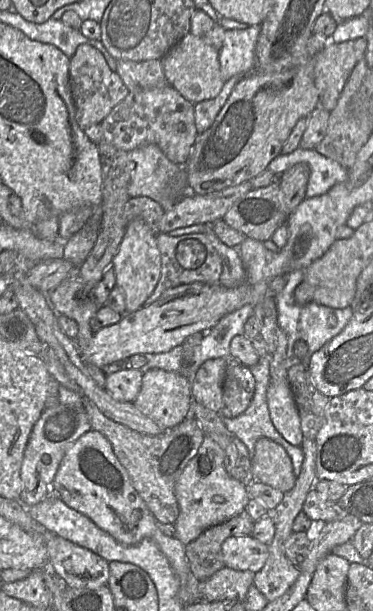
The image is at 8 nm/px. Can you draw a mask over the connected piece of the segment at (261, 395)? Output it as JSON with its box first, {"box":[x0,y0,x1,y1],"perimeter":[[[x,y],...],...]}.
{"box":[224,354,304,477],"perimeter":[[[270,354],[259,358],[256,365],[249,367],[255,378],[255,392],[249,407],[240,416],[224,419],[229,432],[234,434],[247,448],[249,458],[254,453],[256,441],[267,437],[280,444],[291,458],[296,477],[299,475],[304,454],[299,446],[288,443],[275,429],[269,415],[267,405],[267,389],[270,384],[269,374]]]}

